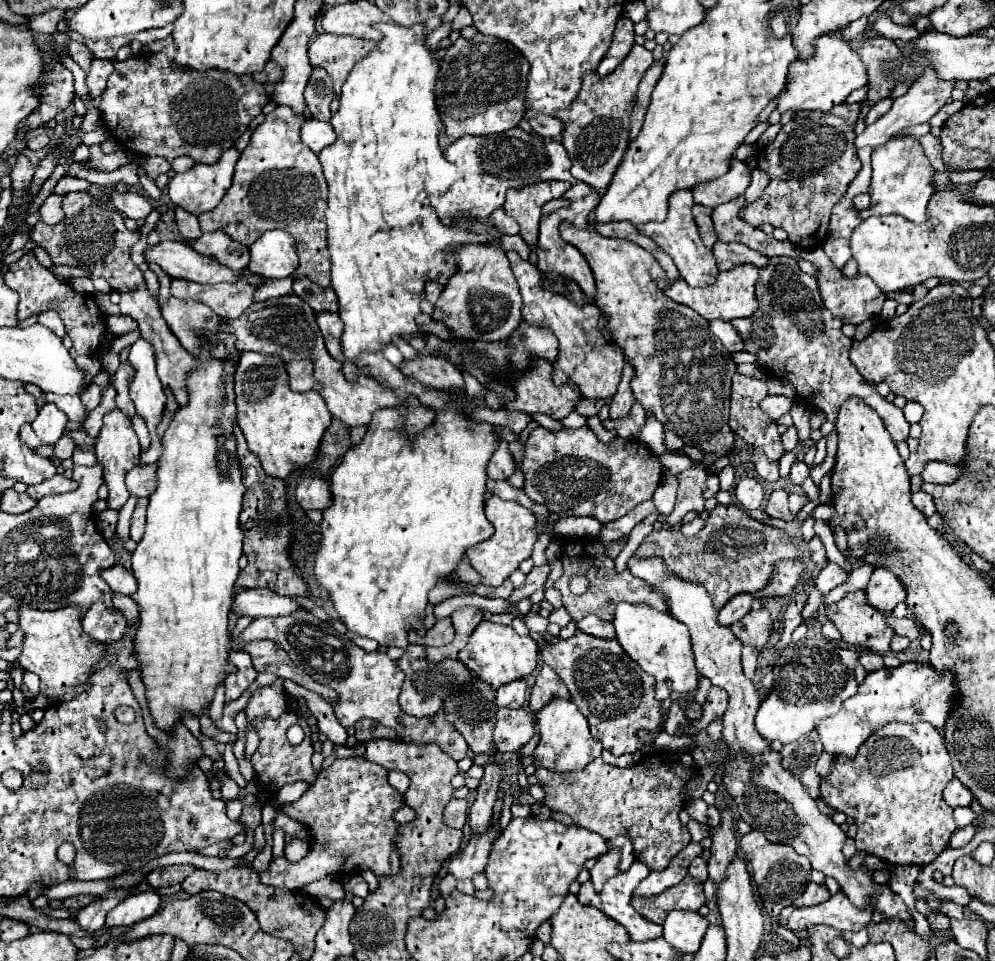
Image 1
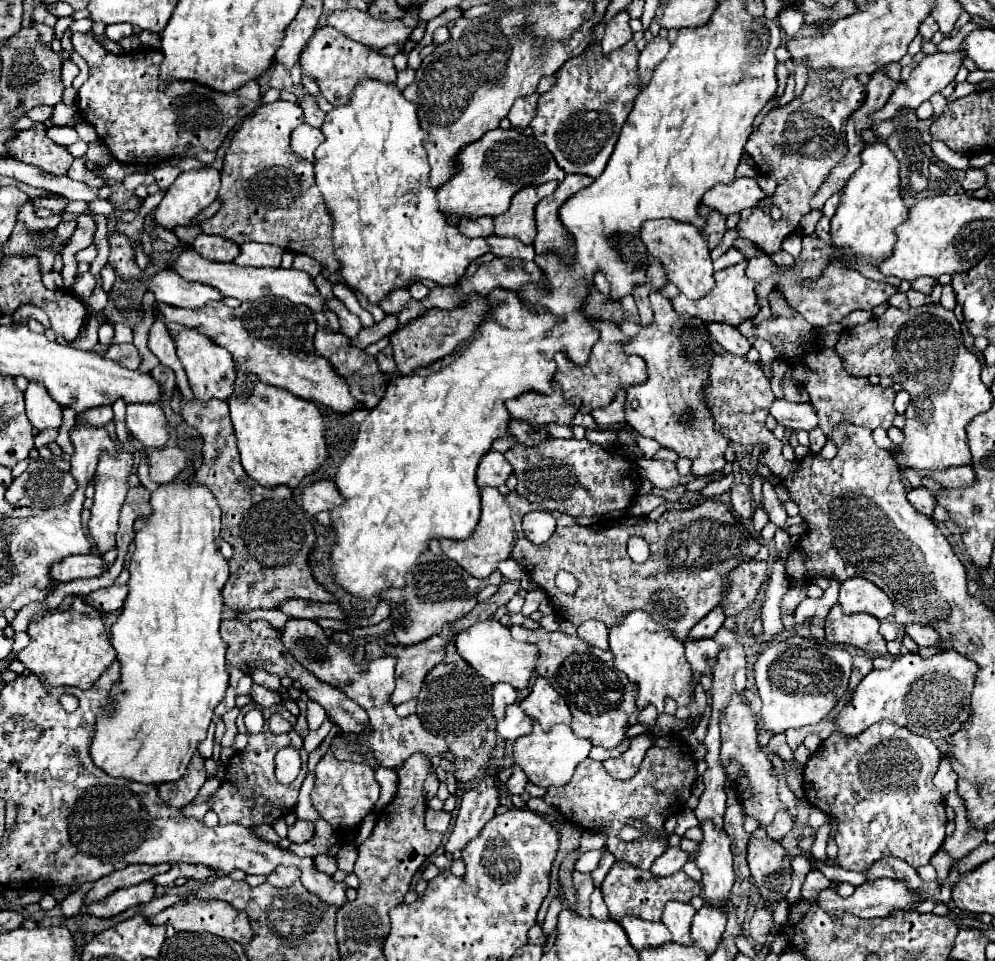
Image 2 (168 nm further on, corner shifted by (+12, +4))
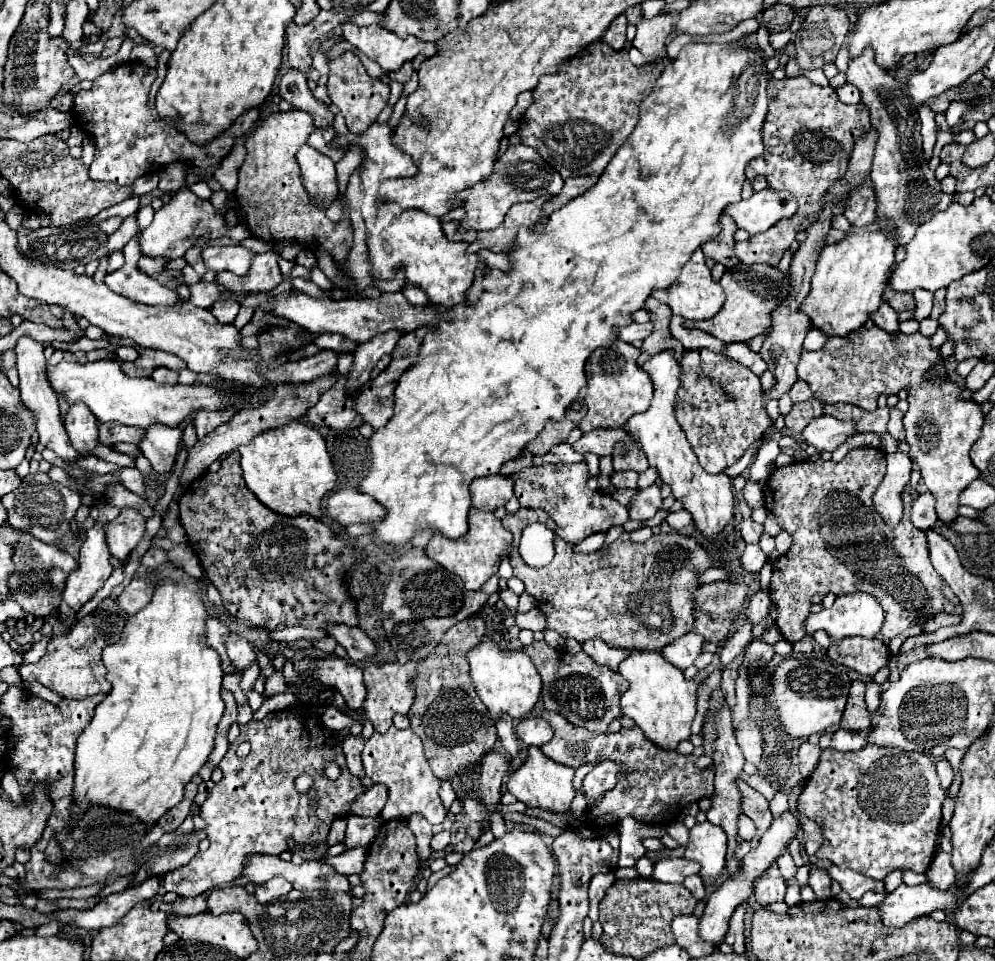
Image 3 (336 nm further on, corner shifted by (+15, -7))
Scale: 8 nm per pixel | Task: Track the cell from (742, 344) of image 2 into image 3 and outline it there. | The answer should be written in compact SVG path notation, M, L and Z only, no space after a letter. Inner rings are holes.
M729 344L727 350L725 350L725 354L727 354L729 358L737 360L741 366L749 368L755 376L761 376L761 374L767 370L765 360L763 360L759 354L751 352L745 344Z

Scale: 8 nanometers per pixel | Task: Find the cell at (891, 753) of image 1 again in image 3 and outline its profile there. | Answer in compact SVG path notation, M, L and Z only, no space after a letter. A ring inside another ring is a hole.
M869 744L857 752L839 752L831 748L821 750L819 764L809 780L805 780L797 808L821 826L823 844L815 852L819 860L829 858L837 866L847 866L873 880L883 880L893 870L909 868L923 874L929 868L939 838L943 798L945 790L941 788L935 772L935 762L927 754Z

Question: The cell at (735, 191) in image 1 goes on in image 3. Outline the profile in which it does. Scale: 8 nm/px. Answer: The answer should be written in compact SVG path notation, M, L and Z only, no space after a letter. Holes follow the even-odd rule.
M765 188L755 192L749 200L731 204L725 214L729 214L739 228L749 234L759 234L775 226L779 220L789 218L797 212L797 200L789 192L777 192Z

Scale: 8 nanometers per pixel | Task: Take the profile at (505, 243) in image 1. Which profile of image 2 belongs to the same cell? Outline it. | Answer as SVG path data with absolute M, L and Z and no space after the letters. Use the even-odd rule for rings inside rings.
M378 79L358 81L350 93L350 101L326 113L322 133L326 141L314 153L314 173L316 185L322 191L326 209L334 221L332 245L336 259L340 261L338 283L362 293L370 303L378 305L394 289L410 287L418 279L442 287L456 285L468 263L490 251L486 239L468 239L458 227L448 225L446 217L440 213L436 189L428 187L430 165L416 105L404 99L396 83L384 83Z

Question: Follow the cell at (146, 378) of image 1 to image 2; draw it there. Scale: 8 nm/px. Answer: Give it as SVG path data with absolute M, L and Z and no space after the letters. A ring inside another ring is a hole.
M128 403L126 425L130 433L148 449L160 449L168 441L166 417L156 403Z

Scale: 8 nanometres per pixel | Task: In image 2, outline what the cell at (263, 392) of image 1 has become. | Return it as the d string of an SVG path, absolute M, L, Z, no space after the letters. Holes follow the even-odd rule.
M236 371L234 393L228 399L236 429L238 451L246 473L264 487L296 487L304 475L316 471L328 457L324 421L316 403L300 399L286 389L264 385L254 373Z

